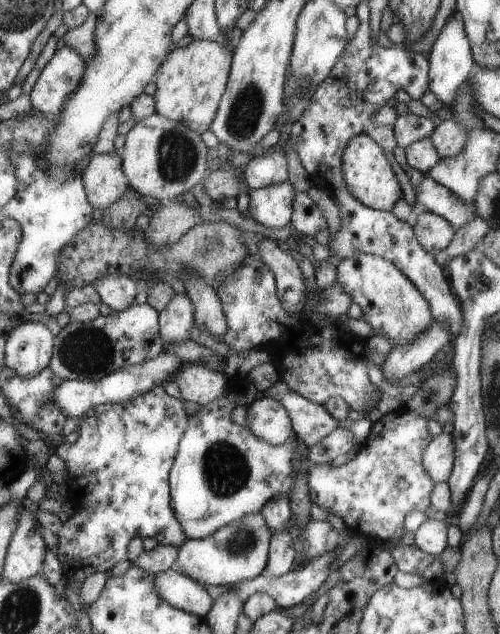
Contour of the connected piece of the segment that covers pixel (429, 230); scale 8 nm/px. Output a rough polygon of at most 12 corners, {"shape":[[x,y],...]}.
{"shape":[[424,209],[417,215],[420,247],[435,255],[452,242],[454,228]]}

